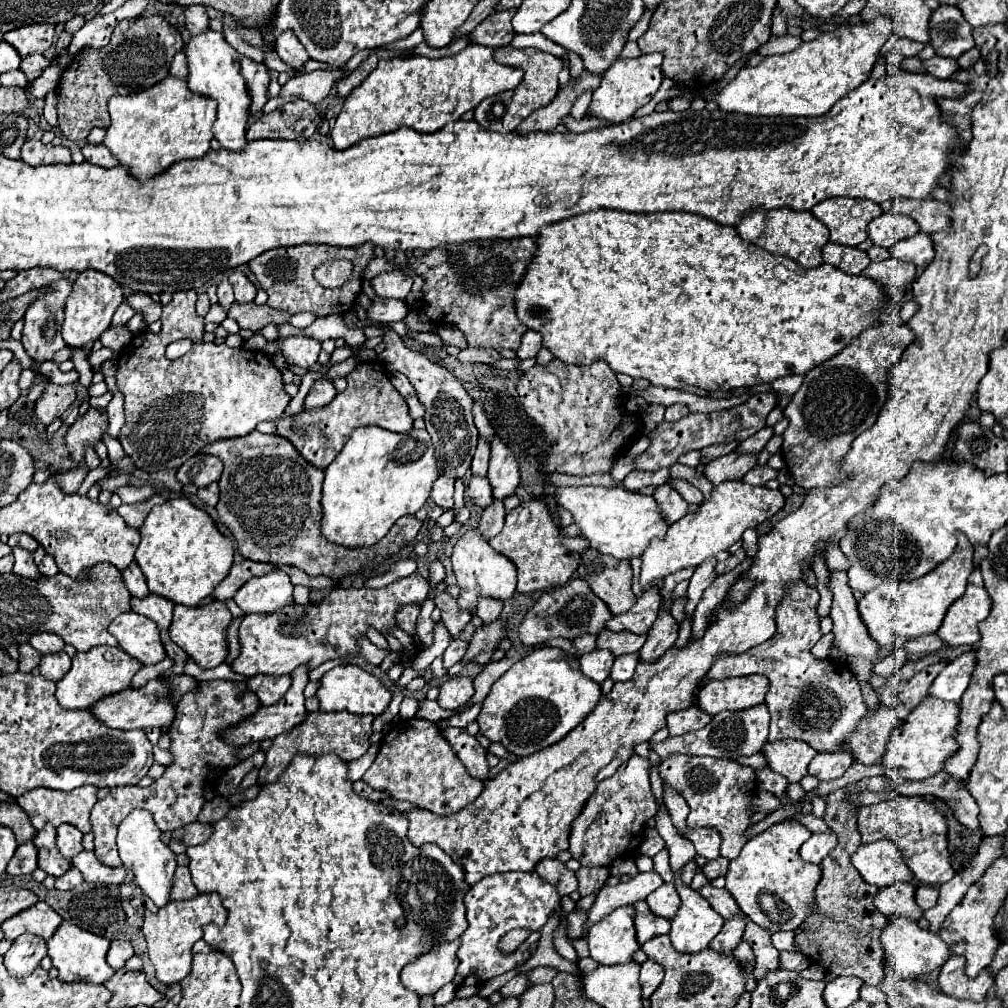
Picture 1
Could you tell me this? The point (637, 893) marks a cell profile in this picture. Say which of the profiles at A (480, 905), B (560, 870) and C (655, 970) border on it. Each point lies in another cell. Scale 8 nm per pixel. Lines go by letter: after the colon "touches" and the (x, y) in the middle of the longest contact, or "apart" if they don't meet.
A: touches (586, 919)
B: apart
C: apart

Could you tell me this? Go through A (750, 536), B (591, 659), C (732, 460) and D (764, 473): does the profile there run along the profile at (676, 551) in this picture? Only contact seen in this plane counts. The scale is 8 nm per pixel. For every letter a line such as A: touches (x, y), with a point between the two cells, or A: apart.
A: touches (745, 530)
B: apart
C: touches (727, 480)
D: touches (752, 484)

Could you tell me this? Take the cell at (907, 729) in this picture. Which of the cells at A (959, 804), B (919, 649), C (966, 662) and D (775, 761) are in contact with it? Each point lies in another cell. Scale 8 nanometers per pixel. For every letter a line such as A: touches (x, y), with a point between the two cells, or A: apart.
A: touches (917, 780)
B: apart
C: touches (942, 700)
D: apart

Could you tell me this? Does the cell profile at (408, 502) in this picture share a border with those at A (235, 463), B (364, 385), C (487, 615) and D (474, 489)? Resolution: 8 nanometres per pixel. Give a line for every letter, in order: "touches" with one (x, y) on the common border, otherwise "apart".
A: touches (341, 544)
B: touches (366, 425)
C: apart
D: apart

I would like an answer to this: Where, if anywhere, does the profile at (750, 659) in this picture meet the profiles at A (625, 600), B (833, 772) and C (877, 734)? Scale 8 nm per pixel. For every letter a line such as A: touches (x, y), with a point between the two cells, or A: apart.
A: apart
B: touches (830, 751)
C: touches (854, 729)

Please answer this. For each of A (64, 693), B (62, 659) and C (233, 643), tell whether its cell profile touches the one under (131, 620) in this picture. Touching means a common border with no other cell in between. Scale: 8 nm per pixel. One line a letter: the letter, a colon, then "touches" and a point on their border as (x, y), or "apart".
A: touches (130, 654)
B: apart
C: apart

